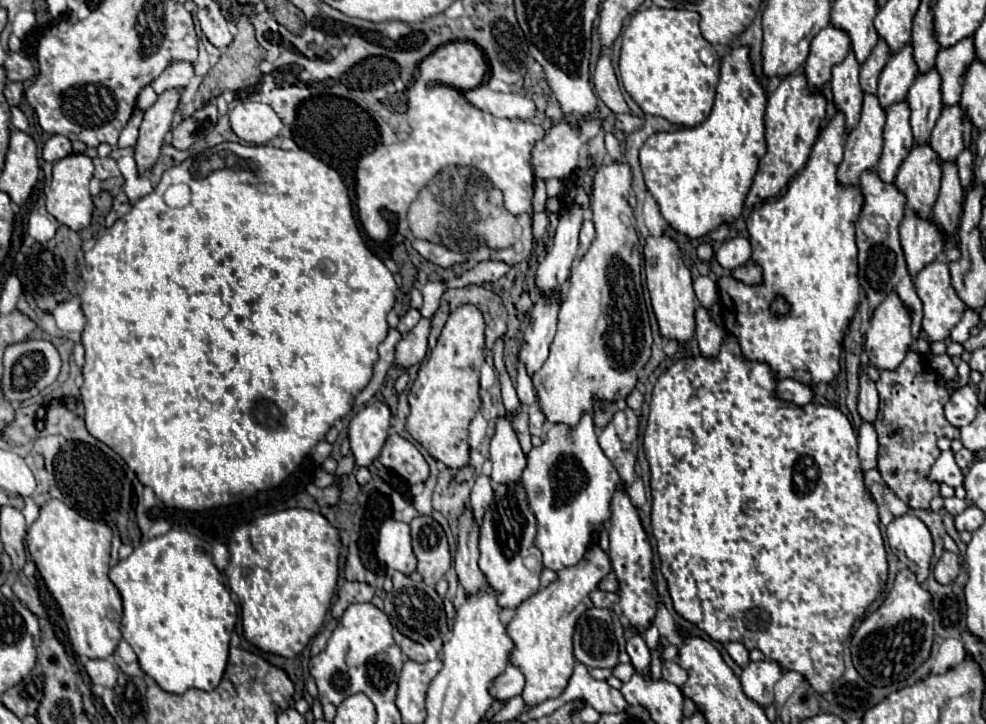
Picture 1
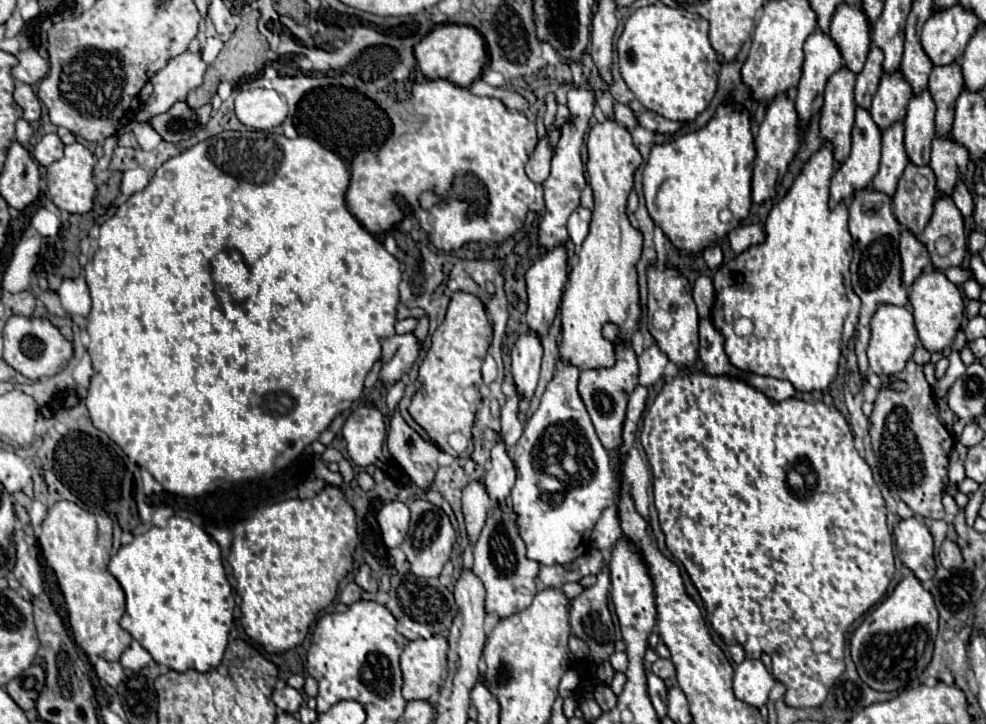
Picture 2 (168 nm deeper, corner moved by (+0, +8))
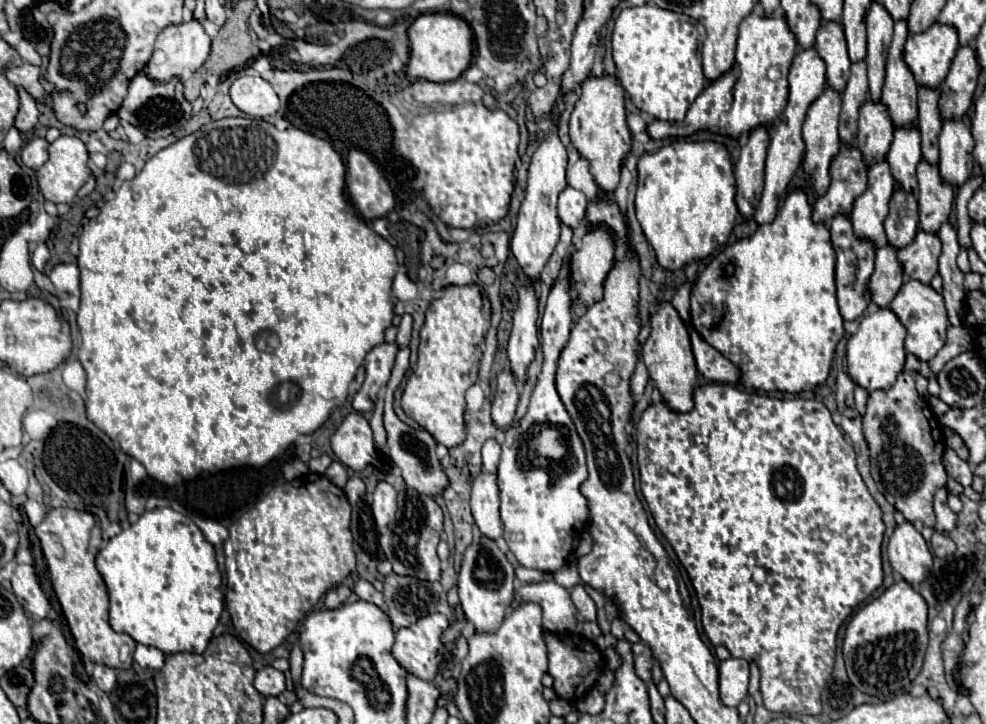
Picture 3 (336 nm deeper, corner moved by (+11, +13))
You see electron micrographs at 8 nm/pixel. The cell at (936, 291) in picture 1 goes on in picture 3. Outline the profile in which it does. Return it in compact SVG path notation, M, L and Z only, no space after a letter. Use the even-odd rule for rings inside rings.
M909 279L897 297L891 301L891 311L899 317L899 321L907 329L907 339L905 339L905 351L915 355L919 361L929 361L933 359L939 349L945 345L945 331L947 331L947 311L943 303L943 295L937 293L933 287L923 285L915 279Z

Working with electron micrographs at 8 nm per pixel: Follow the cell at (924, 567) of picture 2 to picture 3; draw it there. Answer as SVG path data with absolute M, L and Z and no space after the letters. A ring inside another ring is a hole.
M911 523L897 525L889 539L887 555L893 571L897 571L909 585L917 587L933 567L933 555L921 533Z

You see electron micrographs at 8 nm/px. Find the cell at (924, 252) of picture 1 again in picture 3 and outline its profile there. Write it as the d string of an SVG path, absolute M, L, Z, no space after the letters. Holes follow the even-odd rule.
M891 245L877 249L875 253L875 271L869 279L869 293L871 301L877 307L889 307L897 291L901 289L905 277L903 269L897 261L897 251Z

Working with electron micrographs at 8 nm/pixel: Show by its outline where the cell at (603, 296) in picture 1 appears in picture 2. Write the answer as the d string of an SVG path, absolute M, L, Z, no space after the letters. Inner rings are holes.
M616 122L596 124L588 134L588 184L594 190L594 210L590 234L582 250L572 258L568 284L562 296L560 320L562 336L558 344L560 358L572 362L580 370L596 366L612 366L616 362L616 346L602 336L604 322L620 326L620 342L630 342L640 330L640 296L636 264L642 254L642 232L634 228L626 214L626 200L634 186L634 172L642 162L640 152L632 144L632 136Z

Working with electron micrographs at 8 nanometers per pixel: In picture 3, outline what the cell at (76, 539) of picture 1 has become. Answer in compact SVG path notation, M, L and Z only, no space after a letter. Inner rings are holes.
M51 509L45 515L43 523L35 527L35 533L41 541L55 595L67 617L67 623L75 637L75 645L79 653L85 659L93 663L109 665L111 669L131 669L133 651L137 643L129 635L115 633L109 625L107 587L103 583L103 577L95 569L95 557L89 553L89 537L91 537L93 525L95 525L95 519L87 511Z

